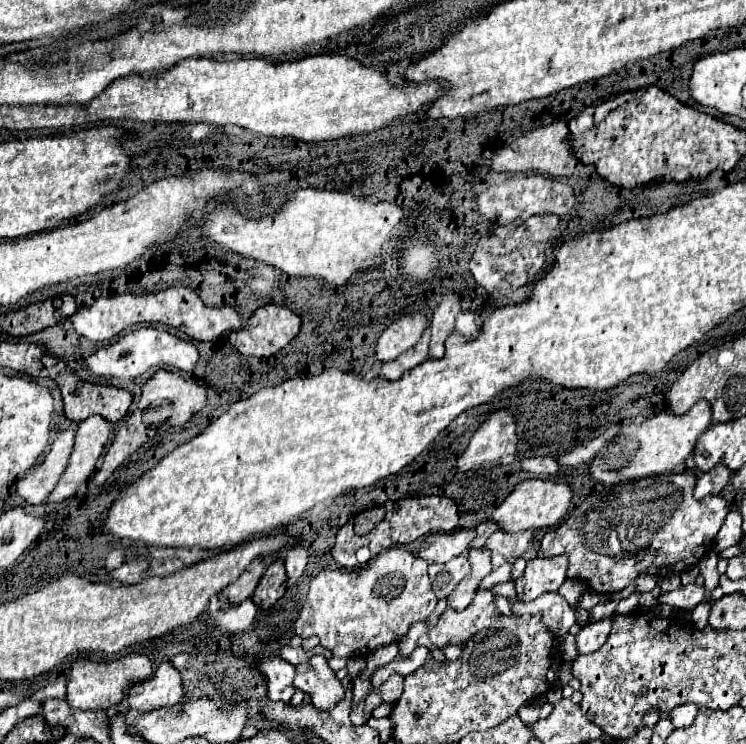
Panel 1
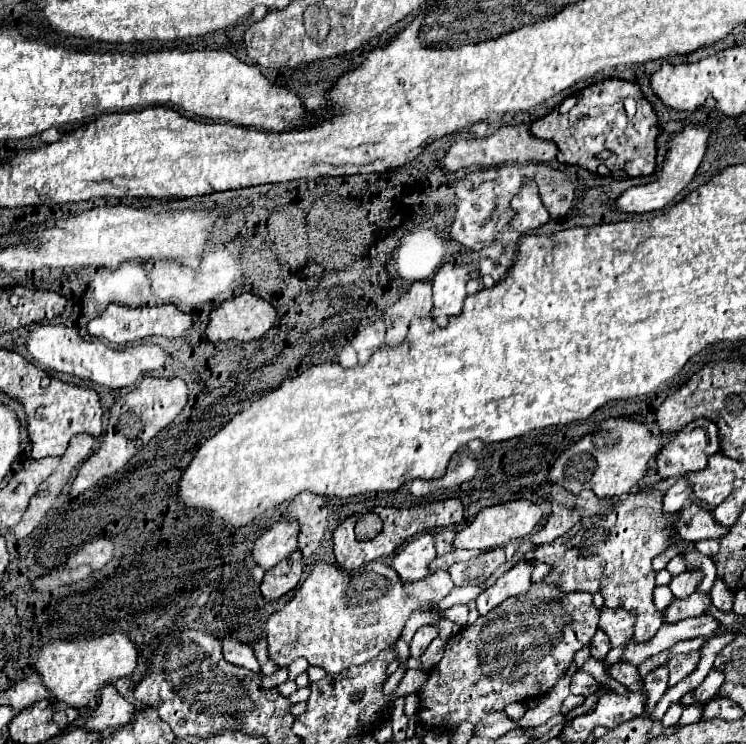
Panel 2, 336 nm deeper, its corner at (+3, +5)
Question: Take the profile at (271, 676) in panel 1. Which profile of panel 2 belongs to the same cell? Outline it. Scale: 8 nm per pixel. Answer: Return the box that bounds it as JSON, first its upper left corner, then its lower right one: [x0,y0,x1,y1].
[223,638,259,672]

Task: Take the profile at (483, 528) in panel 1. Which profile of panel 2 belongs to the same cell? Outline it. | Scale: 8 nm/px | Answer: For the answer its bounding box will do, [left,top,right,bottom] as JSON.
[435,530,455,556]

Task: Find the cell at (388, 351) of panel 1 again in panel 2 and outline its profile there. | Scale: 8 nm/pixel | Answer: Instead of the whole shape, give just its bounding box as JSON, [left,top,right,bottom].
[353,320,385,364]

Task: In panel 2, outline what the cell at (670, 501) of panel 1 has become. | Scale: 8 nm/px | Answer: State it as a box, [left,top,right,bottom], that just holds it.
[535,492,675,640]

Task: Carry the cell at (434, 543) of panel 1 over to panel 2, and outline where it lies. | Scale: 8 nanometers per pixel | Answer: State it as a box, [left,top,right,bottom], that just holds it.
[393,534,435,584]

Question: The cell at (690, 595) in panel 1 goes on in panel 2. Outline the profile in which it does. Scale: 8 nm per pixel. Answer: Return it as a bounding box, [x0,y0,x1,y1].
[589,630,611,660]

